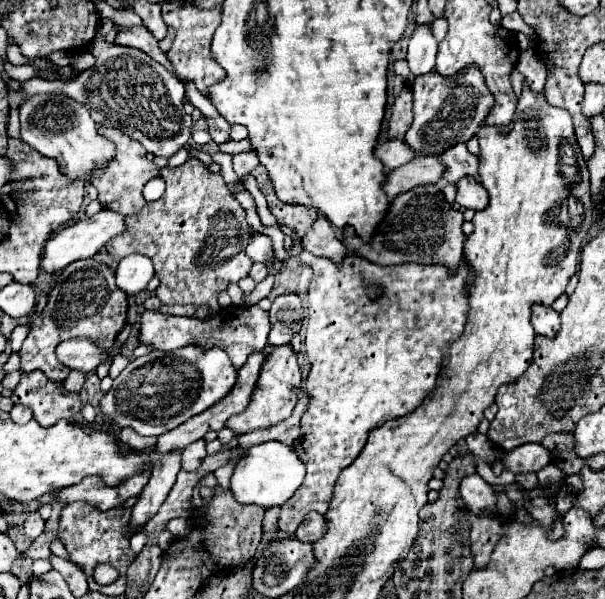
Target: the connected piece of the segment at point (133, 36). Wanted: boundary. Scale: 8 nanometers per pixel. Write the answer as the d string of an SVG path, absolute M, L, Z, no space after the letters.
M132 26L132 28L126 28L126 30L118 32L118 36L116 36L114 42L120 44L120 46L132 46L132 48L138 48L138 50L146 52L152 60L160 62L160 64L166 66L166 70L170 70L170 72L172 72L172 68L174 68L174 66L170 64L170 60L166 58L166 54L158 48L158 40L154 40L144 26Z

